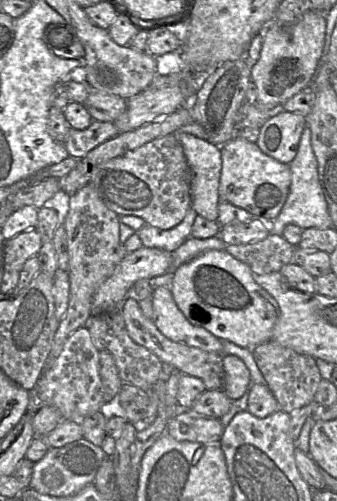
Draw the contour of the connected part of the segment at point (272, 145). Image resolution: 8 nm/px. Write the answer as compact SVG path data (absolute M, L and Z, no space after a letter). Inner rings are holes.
M281 111L263 124L256 144L264 154L283 164L290 164L297 154L306 125L303 115Z

